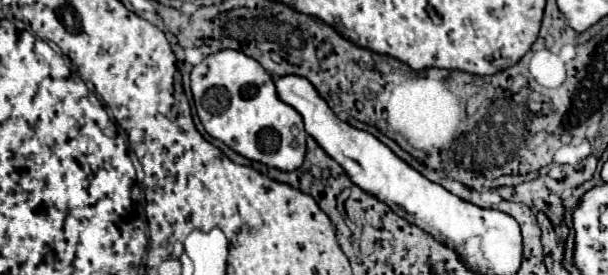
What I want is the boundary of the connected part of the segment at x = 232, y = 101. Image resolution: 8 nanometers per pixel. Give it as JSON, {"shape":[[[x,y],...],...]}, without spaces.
{"shape":[[[237,50],[209,54],[191,72],[191,92],[207,134],[225,142],[237,154],[285,172],[303,164],[307,134],[301,114],[279,100],[271,76],[253,58]]]}

